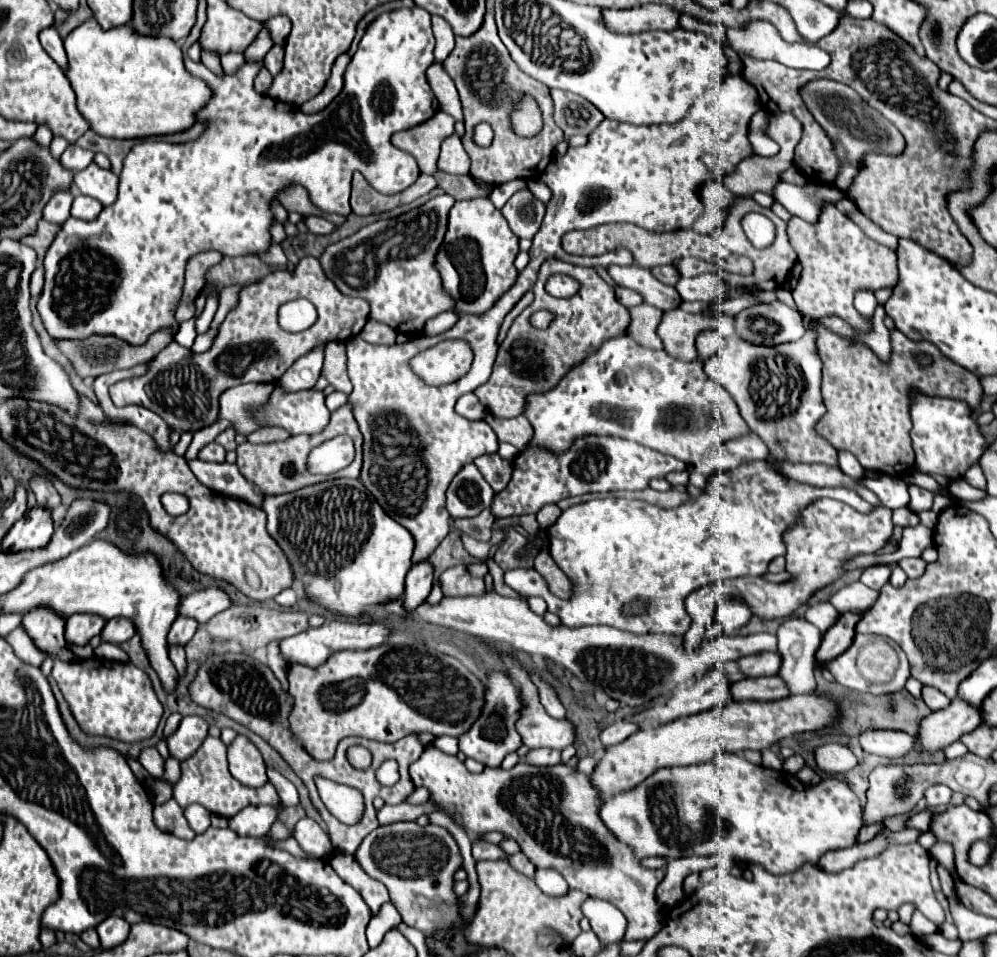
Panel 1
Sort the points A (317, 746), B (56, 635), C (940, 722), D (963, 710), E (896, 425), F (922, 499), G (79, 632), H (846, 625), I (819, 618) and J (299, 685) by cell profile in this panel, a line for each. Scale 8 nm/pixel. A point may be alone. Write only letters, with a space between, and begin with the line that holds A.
A J
B
C D
E
F
G
H
I

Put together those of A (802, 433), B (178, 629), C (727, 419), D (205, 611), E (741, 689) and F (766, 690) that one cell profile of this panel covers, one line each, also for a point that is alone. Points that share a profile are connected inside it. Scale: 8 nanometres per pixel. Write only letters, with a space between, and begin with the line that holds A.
A
B
C
D
E F

